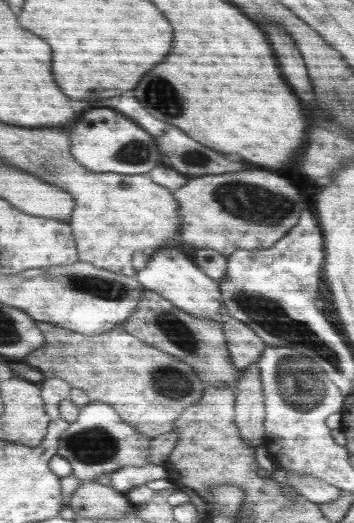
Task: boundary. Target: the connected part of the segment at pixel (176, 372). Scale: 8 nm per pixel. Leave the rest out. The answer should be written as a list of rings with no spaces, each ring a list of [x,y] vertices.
[[[37,321],[37,326],[44,334],[44,343],[24,357],[24,361],[38,368],[46,378],[63,379],[71,388],[86,391],[92,402],[116,405],[119,416],[146,439],[172,432],[176,417],[198,403],[206,388],[187,363],[138,341],[121,327],[86,335],[41,321]]]

